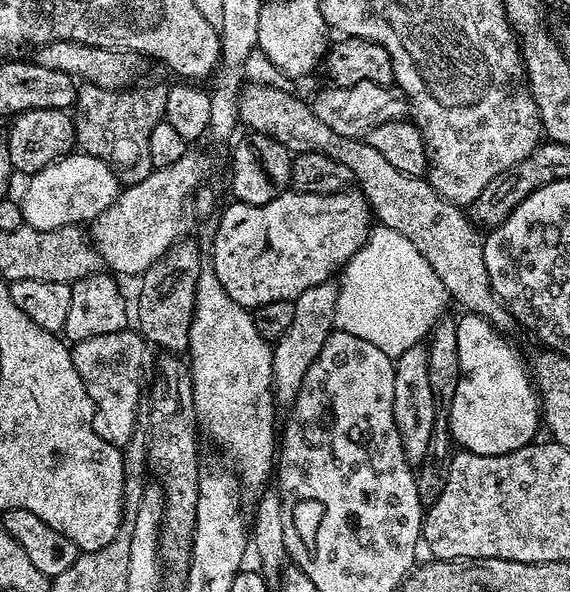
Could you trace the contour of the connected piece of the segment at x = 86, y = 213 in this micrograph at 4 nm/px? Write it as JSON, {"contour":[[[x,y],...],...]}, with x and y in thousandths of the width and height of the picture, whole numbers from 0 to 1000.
{"contour":[[[128,255],[88,275],[74,289],[54,294],[47,306],[49,314],[33,343],[42,358],[44,382],[51,387],[100,387],[111,380],[160,377],[198,346],[207,324],[204,285],[142,255]]]}

